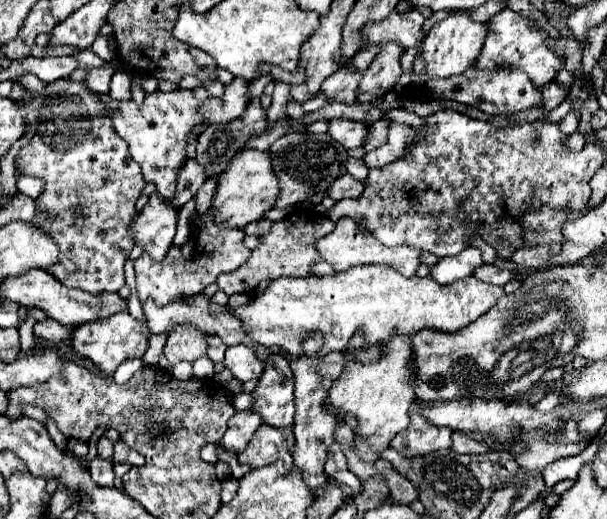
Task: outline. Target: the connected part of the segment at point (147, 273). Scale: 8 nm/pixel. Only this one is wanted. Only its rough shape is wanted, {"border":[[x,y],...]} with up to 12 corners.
{"border":[[199,218],[193,244],[135,260],[137,296],[167,306],[251,254],[241,228]]}

